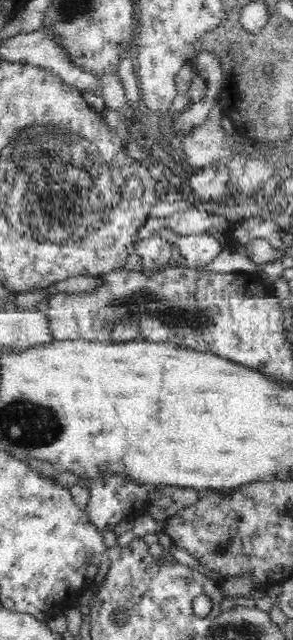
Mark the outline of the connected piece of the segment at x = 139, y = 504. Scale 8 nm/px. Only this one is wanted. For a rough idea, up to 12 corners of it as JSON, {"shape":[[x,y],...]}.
{"shape":[[120,476],[93,481],[85,511],[104,535],[150,501]]}

